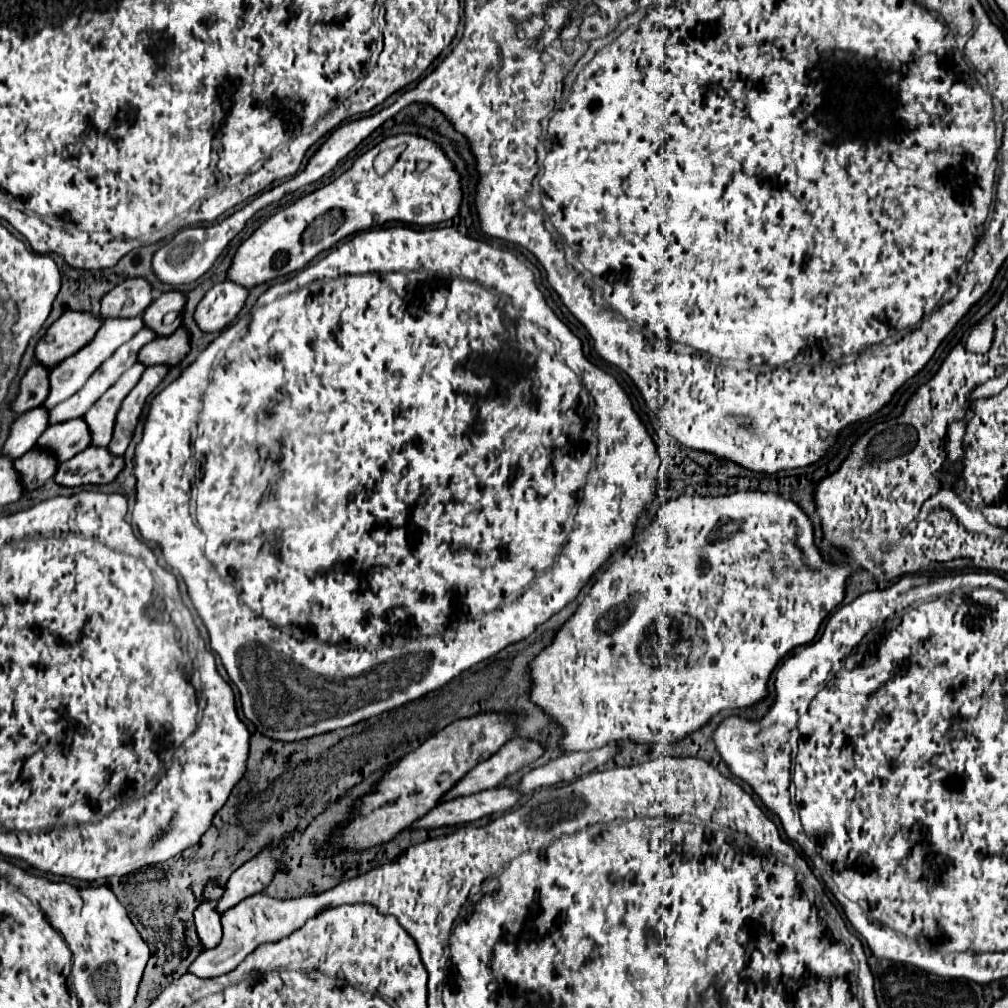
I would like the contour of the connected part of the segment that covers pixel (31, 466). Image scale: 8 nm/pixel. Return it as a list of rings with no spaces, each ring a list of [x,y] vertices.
[[[39,448],[29,450],[25,456],[17,458],[13,462],[13,468],[25,476],[25,492],[31,492],[35,488],[41,488],[45,480],[49,480],[57,470],[57,460],[51,456],[51,452],[41,452]]]

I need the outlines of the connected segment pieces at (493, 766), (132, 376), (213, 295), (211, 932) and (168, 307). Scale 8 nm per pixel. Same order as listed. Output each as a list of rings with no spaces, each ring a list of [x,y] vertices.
[[[513,738],[507,744],[503,744],[497,754],[479,762],[471,772],[467,772],[449,792],[445,792],[445,796],[441,800],[453,800],[457,796],[477,794],[477,792],[495,788],[509,774],[531,764],[541,754],[543,754],[541,744],[537,744],[533,740]]]
[[[139,362],[133,368],[129,368],[129,372],[125,372],[125,376],[121,376],[121,380],[117,380],[117,384],[113,384],[113,388],[109,388],[109,392],[105,392],[105,396],[101,396],[101,400],[97,400],[97,404],[93,404],[93,408],[83,416],[83,420],[89,424],[91,446],[109,444],[113,434],[115,414],[121,406],[121,400],[133,390],[143,370],[145,366]]]
[[[227,280],[219,282],[197,304],[193,314],[195,324],[201,328],[201,332],[219,332],[231,320],[235,320],[245,300],[247,300],[247,290],[243,286]]]
[[[203,902],[199,904],[199,908],[195,910],[195,928],[197,928],[197,936],[203,944],[203,950],[215,948],[221,940],[221,922],[219,922],[219,914],[215,912],[211,902]]]
[[[177,290],[163,292],[155,298],[143,312],[145,326],[155,332],[155,336],[169,336],[181,326],[181,310],[185,306],[185,296]]]

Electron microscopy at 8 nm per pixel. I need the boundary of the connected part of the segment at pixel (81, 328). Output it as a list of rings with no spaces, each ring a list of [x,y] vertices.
[[[65,312],[49,326],[45,336],[35,346],[35,360],[45,368],[57,366],[67,356],[73,356],[89,344],[99,330],[101,320],[89,312]]]

